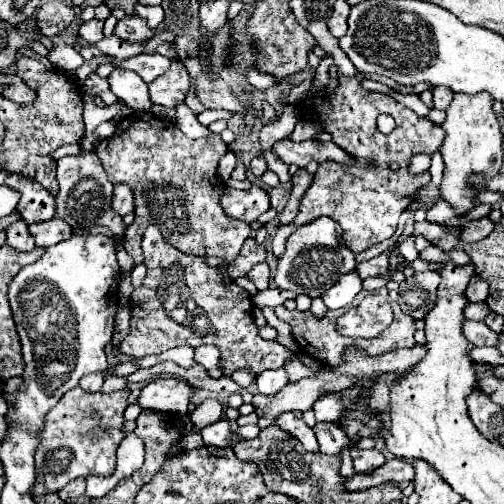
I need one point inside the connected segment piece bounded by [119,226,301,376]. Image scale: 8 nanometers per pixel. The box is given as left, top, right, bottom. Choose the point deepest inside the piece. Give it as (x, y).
(182, 301)

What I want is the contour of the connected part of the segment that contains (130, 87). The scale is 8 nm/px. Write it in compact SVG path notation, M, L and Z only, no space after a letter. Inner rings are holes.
M113 70L109 74L111 92L135 112L149 112L151 100L147 96L147 84L143 78L131 70Z

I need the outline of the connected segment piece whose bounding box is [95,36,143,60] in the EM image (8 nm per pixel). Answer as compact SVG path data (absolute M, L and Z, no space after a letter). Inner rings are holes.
M111 36L111 38L103 38L101 42L95 44L103 54L111 54L115 58L131 58L135 54L141 54L143 52L143 44L129 44L129 42L123 42L119 40L117 36Z

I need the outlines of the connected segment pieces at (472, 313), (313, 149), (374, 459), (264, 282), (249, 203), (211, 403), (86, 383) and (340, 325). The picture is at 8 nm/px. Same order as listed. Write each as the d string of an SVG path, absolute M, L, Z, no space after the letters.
M485 302L469 304L465 308L465 318L469 318L469 320L483 320L487 314L489 314L489 306Z
M279 140L273 146L275 154L285 162L285 164L297 164L299 168L305 168L309 162L337 162L337 164L355 164L347 152L343 152L337 144L333 142L319 142L319 140L305 140L305 142L289 142L289 140Z
M353 446L349 452L351 452L351 458L353 458L355 472L367 472L369 468L379 468L385 462L383 454L375 448L373 450L363 450L363 448Z
M265 262L255 264L255 266L251 268L251 272L247 274L247 278L249 278L259 290L269 288L269 266L267 266Z
M253 184L249 190L225 188L221 196L221 206L227 216L243 222L253 222L263 212L267 212L271 204L269 204L269 194Z
M207 398L207 400L203 400L203 402L189 414L189 420L201 430L201 428L205 428L207 424L213 424L213 422L221 420L221 416L223 416L223 406L221 406L221 402L215 400L215 398Z
M99 372L99 374L89 374L89 376L85 376L83 380L79 380L79 386L81 386L85 392L99 392L103 380L105 380L105 374L101 374L101 372Z
M369 294L359 306L347 310L337 320L337 332L351 338L373 338L379 336L393 320L391 306L387 298L379 294Z

